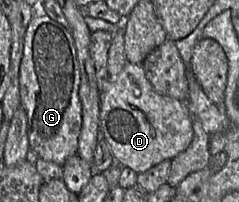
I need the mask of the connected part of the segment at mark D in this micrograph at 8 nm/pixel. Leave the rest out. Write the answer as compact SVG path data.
M126 63L115 77L108 77L101 89L99 111L100 134L112 151L115 162L141 174L164 160L172 160L184 152L192 142L192 113L187 101L158 94L145 76L141 64Z

